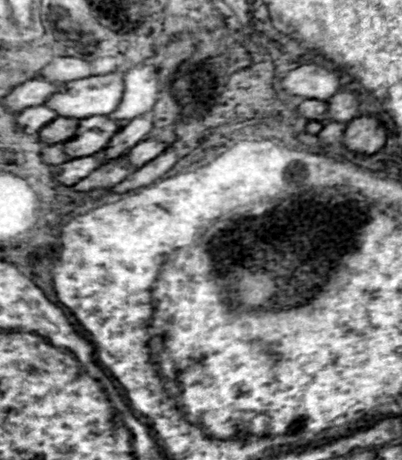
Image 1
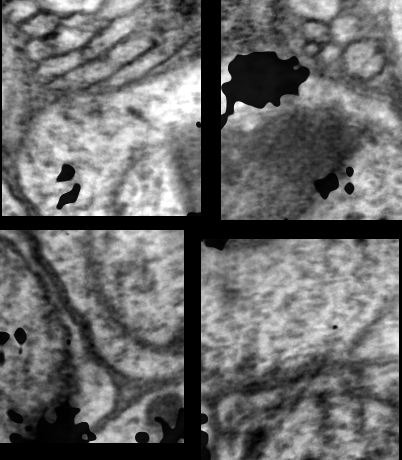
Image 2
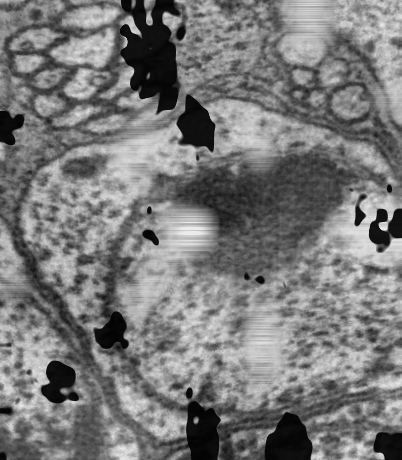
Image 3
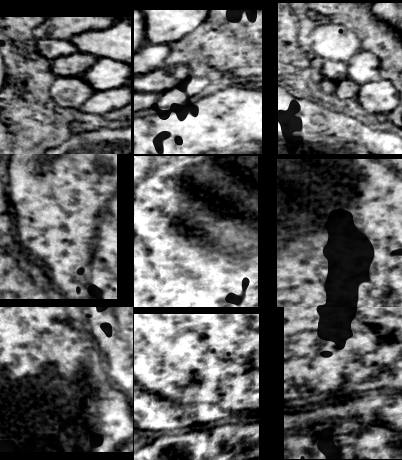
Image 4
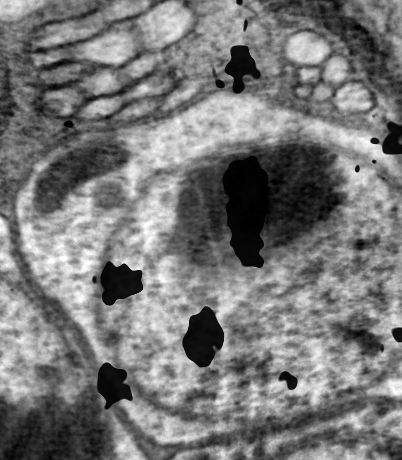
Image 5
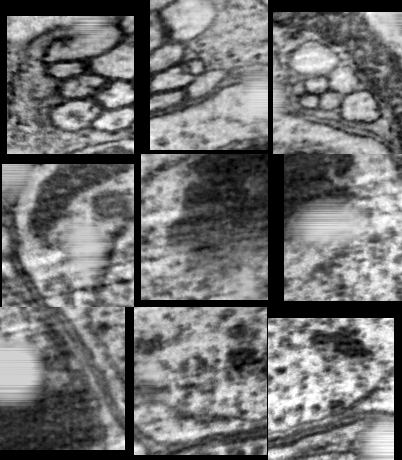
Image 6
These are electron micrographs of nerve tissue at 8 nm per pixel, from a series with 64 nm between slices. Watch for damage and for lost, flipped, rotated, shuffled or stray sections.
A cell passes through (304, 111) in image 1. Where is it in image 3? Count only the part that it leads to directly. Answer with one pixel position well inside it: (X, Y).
(307, 79)

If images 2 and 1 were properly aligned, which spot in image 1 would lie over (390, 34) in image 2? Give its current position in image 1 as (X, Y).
(391, 106)

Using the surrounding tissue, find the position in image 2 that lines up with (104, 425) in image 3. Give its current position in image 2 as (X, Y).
(78, 367)

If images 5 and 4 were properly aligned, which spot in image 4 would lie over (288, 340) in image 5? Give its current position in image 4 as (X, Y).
(303, 327)

